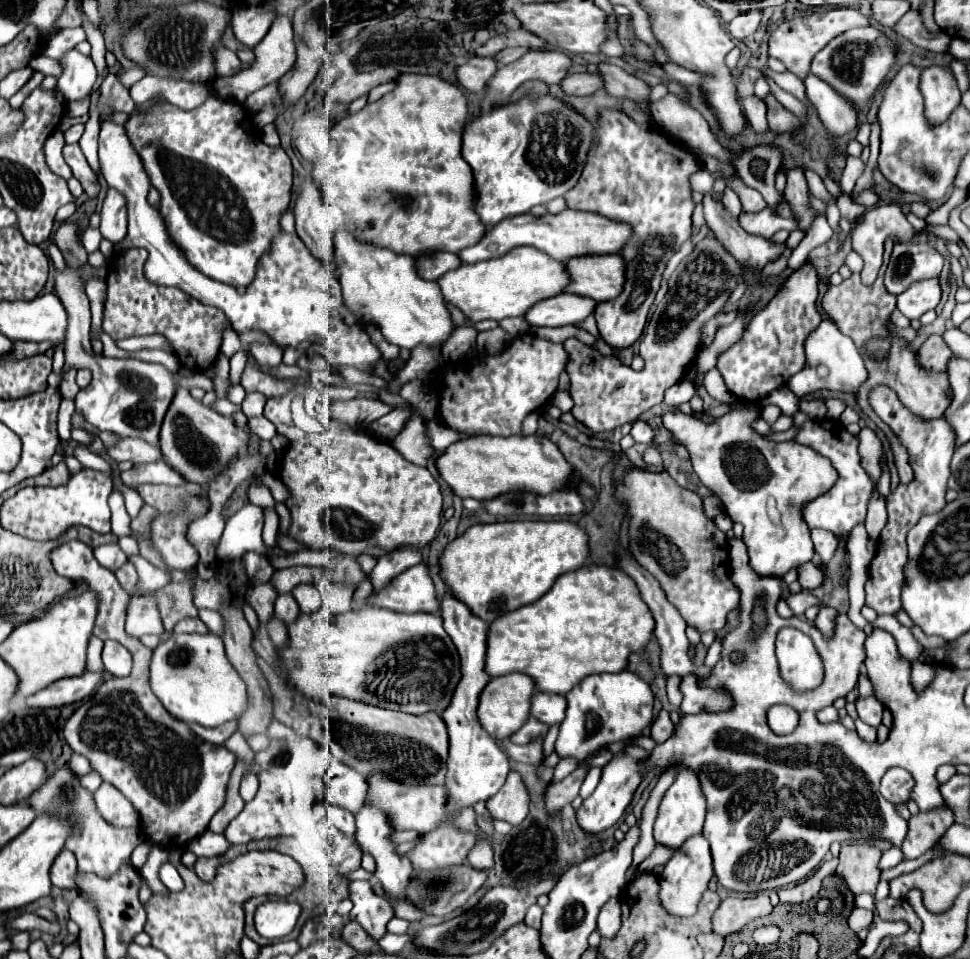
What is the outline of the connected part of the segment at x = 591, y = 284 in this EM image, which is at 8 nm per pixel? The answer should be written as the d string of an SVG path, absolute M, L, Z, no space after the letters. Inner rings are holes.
M620 254L572 258L566 266L572 276L568 292L588 296L596 302L620 296L626 282L626 262Z

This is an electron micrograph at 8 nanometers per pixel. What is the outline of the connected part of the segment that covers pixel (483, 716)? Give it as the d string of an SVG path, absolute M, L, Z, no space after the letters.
M512 672L506 676L492 678L480 694L480 704L478 704L480 724L496 740L510 738L530 718L530 706L532 706L532 694L534 692L536 692L536 688L532 686L532 678L528 678L528 674Z

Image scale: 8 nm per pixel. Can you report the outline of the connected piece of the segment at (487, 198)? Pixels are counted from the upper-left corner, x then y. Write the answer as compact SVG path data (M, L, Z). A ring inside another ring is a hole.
M552 94L536 98L524 96L518 102L496 106L488 112L482 112L478 118L474 118L470 124L464 126L464 138L462 138L462 156L472 166L474 172L474 182L478 192L476 212L480 214L482 222L486 226L496 226L496 222L504 218L526 214L536 204L546 204L558 196L564 196L564 186L560 182L564 182L570 174L572 174L572 186L578 182L592 142L594 142L594 126L590 124L590 120L582 114L576 114L572 106L564 104ZM540 110L566 110L568 122L574 124L576 136L579 138L578 149L576 148L575 155L572 156L570 166L566 168L560 166L556 160L550 162L548 166L548 160L538 156L534 160L528 154L532 124L534 118L540 114Z

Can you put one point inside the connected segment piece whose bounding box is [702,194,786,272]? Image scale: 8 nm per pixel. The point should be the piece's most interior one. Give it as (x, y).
(754, 251)

